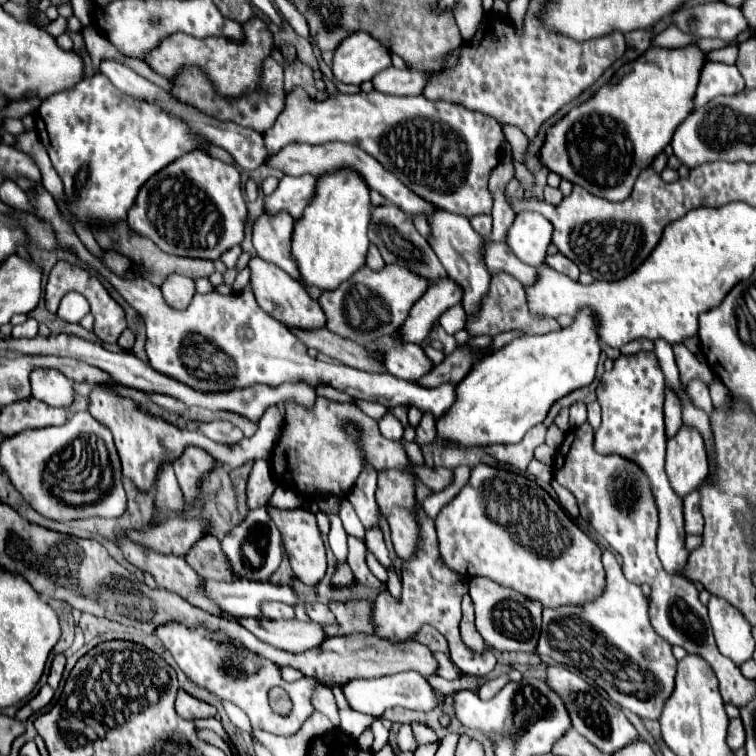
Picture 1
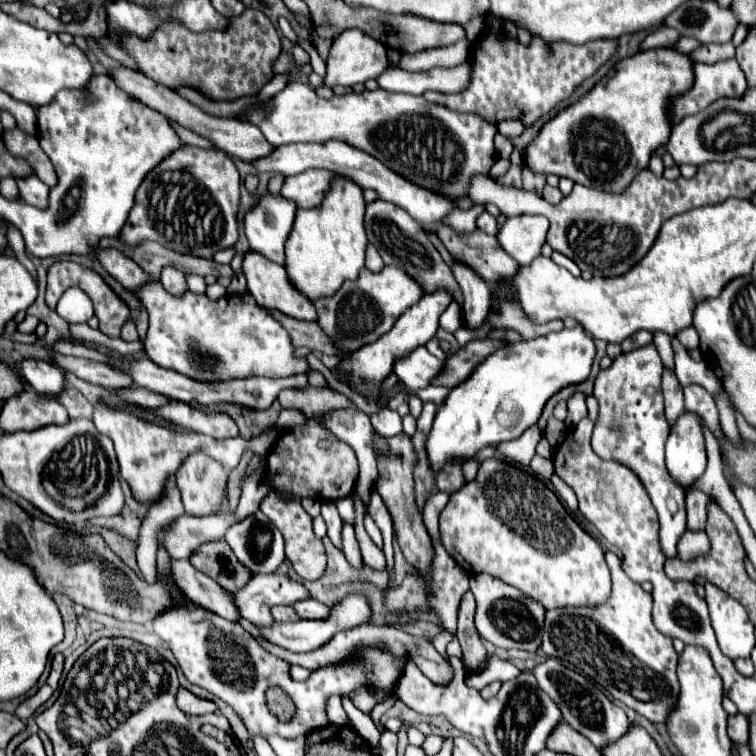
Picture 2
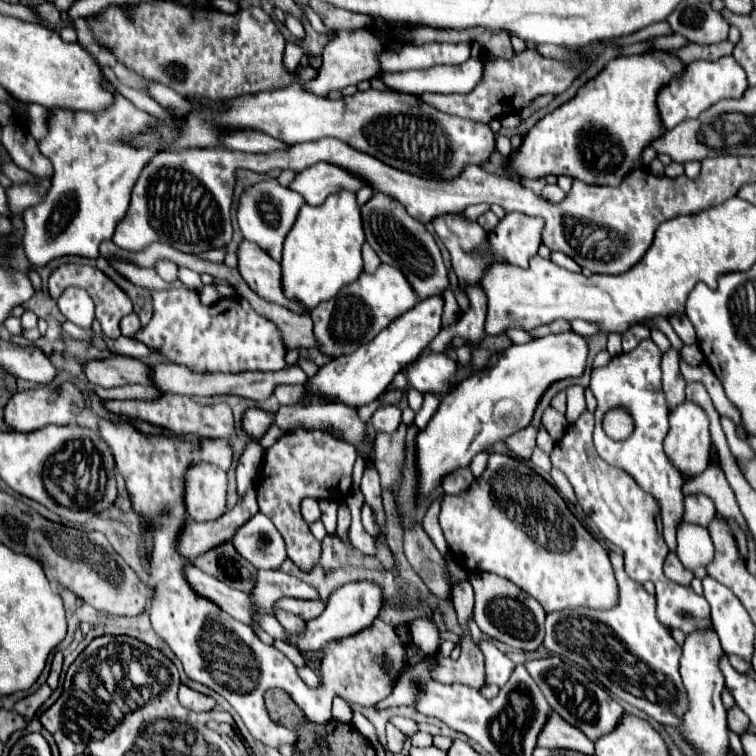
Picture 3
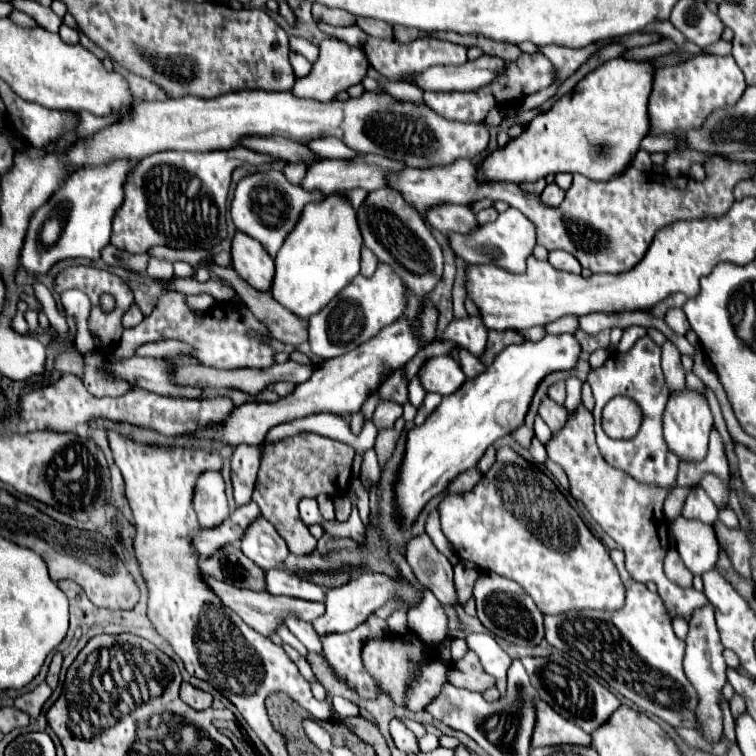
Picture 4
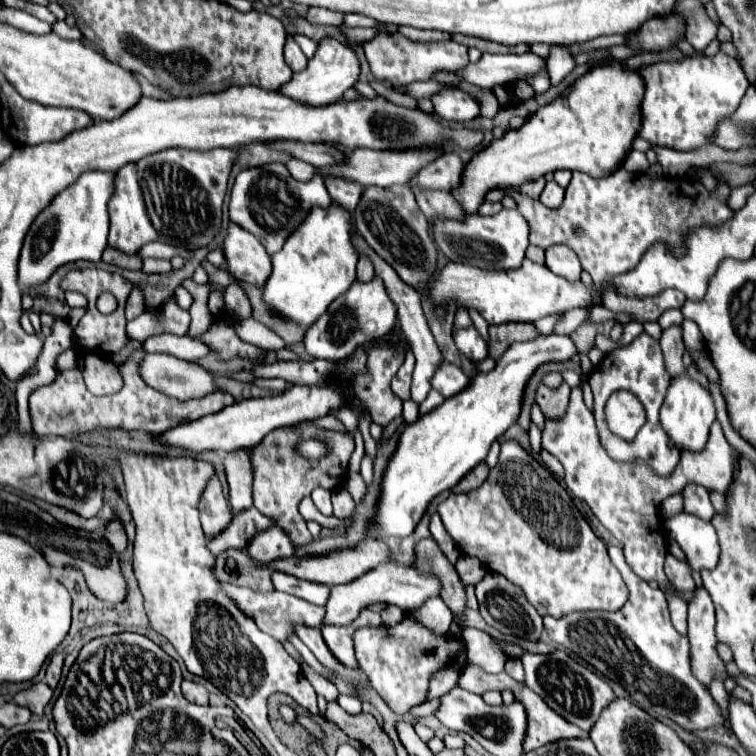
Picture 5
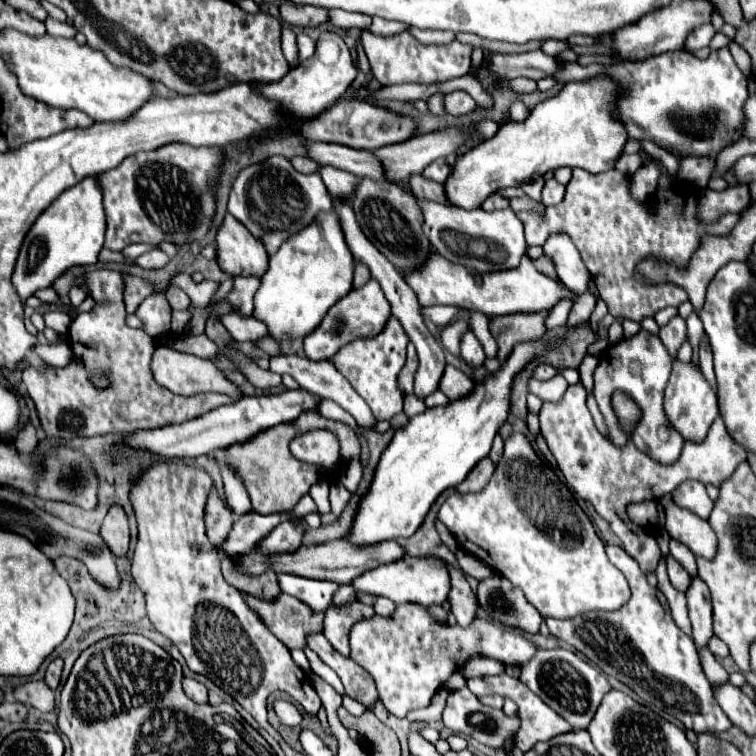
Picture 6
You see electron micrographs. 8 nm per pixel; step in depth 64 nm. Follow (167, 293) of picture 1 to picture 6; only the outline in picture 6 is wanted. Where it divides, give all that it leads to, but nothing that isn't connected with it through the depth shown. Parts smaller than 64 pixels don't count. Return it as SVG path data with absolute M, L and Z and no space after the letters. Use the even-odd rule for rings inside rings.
M158 248L144 252L142 256L136 258L136 264L140 264L142 268L162 268L162 266L166 266L166 262L168 262L168 256Z

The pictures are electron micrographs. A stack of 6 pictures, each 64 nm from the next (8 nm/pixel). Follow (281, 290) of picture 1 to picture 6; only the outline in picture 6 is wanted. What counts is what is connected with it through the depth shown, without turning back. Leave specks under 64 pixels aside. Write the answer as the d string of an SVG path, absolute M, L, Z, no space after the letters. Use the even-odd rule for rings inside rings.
M226 214L216 232L216 262L230 276L248 276L264 272L268 256L256 240L232 214Z

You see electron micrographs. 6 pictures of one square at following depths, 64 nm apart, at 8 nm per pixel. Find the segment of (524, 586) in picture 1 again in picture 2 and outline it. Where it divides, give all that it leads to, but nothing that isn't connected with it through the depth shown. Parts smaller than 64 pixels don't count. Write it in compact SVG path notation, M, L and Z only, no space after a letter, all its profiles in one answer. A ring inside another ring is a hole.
M502 458L482 462L476 480L454 492L440 514L440 536L446 552L466 572L492 574L526 596L538 600L546 610L564 606L602 606L612 592L610 568L604 560L602 546L586 534L580 524L566 512L558 496L544 486L534 474L528 474Z

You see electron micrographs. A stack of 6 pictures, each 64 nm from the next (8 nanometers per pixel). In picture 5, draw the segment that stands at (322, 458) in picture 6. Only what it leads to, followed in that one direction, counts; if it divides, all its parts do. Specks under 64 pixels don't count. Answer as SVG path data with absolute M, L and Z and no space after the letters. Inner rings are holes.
M308 438L308 440L300 440L296 444L296 450L300 456L308 458L308 460L318 460L328 456L328 444L324 444L322 438Z

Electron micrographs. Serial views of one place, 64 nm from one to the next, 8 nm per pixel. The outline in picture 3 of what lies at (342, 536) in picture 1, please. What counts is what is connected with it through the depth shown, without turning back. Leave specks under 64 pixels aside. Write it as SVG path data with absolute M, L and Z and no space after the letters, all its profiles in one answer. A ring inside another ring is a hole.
M320 500L320 510L322 510L322 522L328 530L328 534L336 532L336 502L334 500Z

